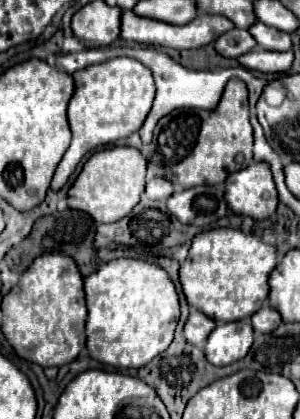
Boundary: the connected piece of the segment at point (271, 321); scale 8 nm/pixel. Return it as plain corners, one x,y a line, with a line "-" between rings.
268,303
252,315
252,327
256,333
272,333
280,323
282,323
280,313
274,307
270,307

